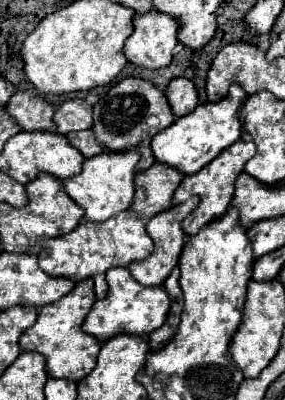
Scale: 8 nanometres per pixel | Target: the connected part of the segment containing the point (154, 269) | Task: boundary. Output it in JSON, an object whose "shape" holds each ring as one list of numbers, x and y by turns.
{"shape":[[197,195,189,197,187,201,163,211,163,213,157,213,149,223,147,223,147,233,149,237,153,239,153,253,143,259,143,261,133,261,129,265,129,273,131,277,137,277,137,283,145,285,145,287,161,287,165,283,165,279,169,277,171,269,177,265,177,259,181,255,181,249,185,245,185,235,183,235,183,229,181,229,181,223,183,219,197,207]]}

